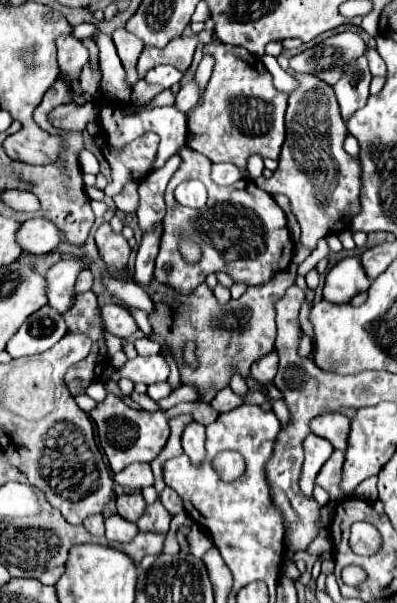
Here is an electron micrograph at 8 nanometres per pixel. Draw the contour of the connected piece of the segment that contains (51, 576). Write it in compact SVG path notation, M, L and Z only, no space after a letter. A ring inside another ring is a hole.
M55 567L55 569L51 569L51 571L45 571L39 581L41 581L43 585L55 585L63 573L65 573L65 567Z

